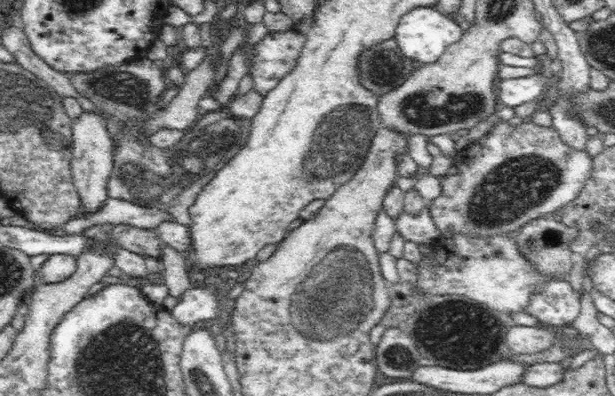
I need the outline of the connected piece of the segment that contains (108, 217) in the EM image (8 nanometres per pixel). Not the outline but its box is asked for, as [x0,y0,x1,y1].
[63,197,175,235]

